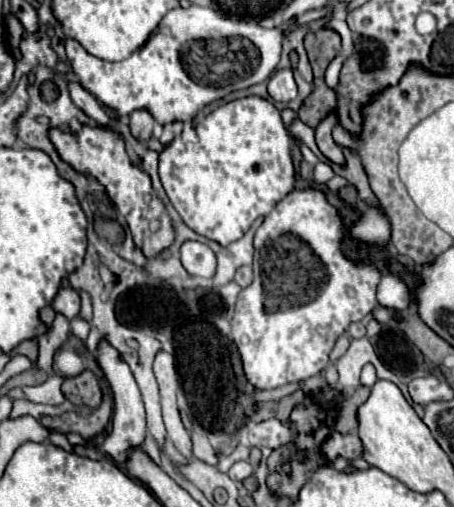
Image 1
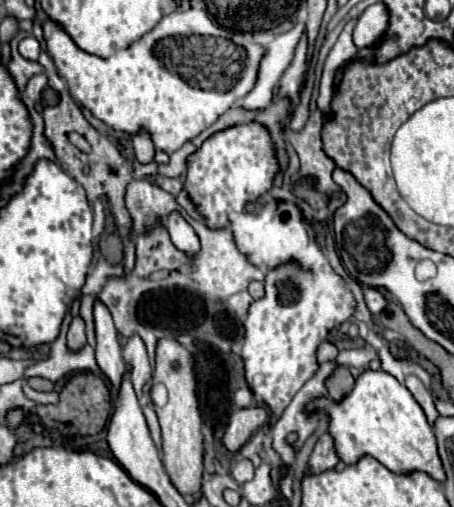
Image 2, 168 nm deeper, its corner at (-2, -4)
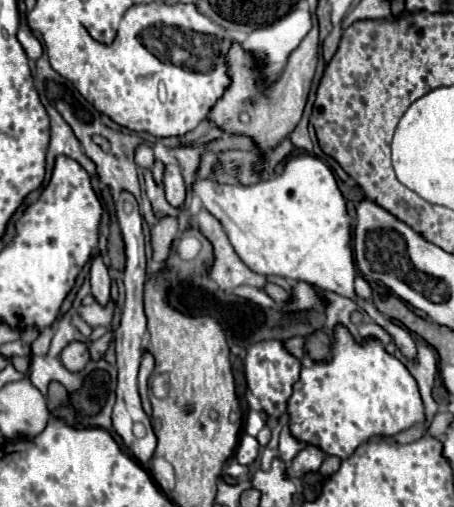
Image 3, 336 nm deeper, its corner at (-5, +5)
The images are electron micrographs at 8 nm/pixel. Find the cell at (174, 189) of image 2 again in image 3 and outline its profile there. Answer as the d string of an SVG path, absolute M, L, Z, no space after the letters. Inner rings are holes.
M297 154L293 156L283 174L275 176L271 180L263 180L253 186L229 186L229 184L217 184L213 180L201 180L197 178L191 184L191 190L195 196L201 198L203 206L223 224L235 252L239 258L253 270L265 276L283 276L291 280L305 280L313 286L319 286L321 290L335 292L341 296L347 296L359 304L363 312L371 316L375 324L379 324L395 342L395 346L403 352L403 356L413 358L415 356L415 340L409 330L393 324L389 318L385 318L371 302L357 298L353 280L355 280L355 264L353 264L353 250L351 250L351 224L345 208L345 198L341 196L333 172L313 154Z

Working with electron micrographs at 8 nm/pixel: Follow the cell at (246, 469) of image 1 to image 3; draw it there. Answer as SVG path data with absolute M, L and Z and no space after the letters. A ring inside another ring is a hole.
M245 434L245 436L241 438L241 442L239 442L239 446L237 446L235 460L237 460L239 464L245 464L245 466L249 466L249 464L253 464L253 462L257 460L257 456L259 456L259 450L261 450L259 442L257 442L253 436Z

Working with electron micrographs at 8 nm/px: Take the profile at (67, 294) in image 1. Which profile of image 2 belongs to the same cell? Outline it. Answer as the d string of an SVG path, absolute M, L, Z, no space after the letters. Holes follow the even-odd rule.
M74 317L70 331L68 331L68 349L70 351L80 351L86 345L86 335L84 335L84 321L80 317Z

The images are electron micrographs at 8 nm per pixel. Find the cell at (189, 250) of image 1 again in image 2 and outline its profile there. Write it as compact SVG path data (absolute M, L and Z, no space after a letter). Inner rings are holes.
M170 213L168 215L168 223L166 223L166 229L170 233L170 239L176 247L180 247L184 253L188 255L194 255L198 249L200 249L200 241L196 239L196 233L194 229L188 225L188 221L178 213Z

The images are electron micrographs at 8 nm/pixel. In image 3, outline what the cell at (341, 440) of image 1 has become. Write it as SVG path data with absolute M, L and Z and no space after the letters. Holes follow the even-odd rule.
M307 446L303 448L297 458L293 460L293 470L295 472L289 472L289 476L303 476L305 472L317 472L321 462L325 458L325 452L319 450L317 446Z

